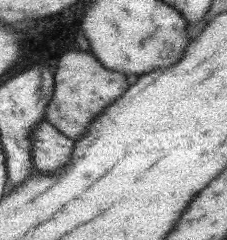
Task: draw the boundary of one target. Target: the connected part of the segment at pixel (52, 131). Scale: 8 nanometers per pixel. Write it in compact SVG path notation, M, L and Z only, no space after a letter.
M45 120L37 123L31 142L33 166L39 173L57 172L69 162L73 154L74 142Z

